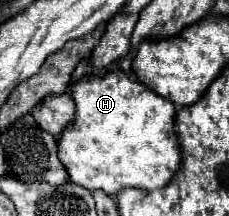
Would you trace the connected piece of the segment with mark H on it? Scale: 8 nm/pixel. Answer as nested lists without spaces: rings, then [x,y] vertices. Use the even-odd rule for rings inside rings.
[[[110,71],[104,77],[86,77],[70,87],[70,95],[76,103],[76,117],[58,137],[58,157],[64,163],[70,181],[96,191],[102,189],[108,195],[118,195],[126,187],[136,187],[144,191],[162,189],[170,183],[182,163],[182,151],[178,135],[174,129],[176,109],[174,105],[144,87],[144,83],[122,71]]]

